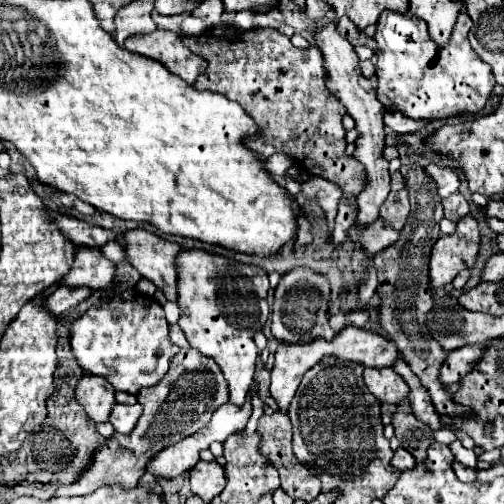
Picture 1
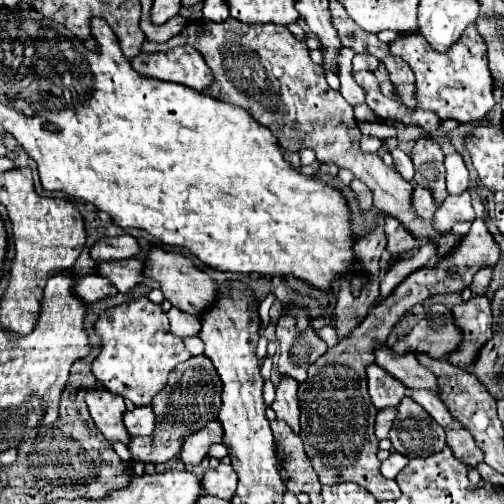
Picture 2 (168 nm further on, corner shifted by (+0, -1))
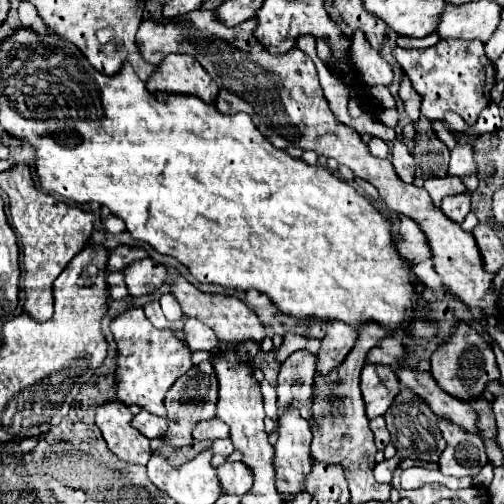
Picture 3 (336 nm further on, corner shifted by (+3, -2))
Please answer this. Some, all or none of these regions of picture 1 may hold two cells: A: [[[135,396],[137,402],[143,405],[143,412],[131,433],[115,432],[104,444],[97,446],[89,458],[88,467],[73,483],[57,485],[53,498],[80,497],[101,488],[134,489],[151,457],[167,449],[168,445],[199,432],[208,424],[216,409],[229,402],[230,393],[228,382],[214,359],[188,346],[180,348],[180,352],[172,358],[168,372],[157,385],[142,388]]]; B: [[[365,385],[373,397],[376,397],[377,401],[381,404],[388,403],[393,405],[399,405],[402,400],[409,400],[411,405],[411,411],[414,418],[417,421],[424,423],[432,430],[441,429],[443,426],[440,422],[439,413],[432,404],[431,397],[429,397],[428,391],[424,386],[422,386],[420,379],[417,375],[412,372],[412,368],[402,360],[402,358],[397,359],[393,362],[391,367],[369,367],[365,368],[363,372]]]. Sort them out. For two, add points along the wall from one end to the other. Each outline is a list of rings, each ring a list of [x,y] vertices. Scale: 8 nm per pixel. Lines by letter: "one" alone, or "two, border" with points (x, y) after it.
A: one
B: two, border (393, 366), (392, 368), (407, 385), (408, 393), (406, 398)

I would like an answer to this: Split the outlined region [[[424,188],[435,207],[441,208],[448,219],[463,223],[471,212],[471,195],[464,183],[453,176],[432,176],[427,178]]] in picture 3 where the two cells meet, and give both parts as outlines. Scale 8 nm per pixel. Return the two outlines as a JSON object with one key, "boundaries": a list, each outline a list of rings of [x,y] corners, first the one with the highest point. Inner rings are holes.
{"boundaries":[[[[432,176],[427,178],[424,184],[431,202],[438,208],[440,208],[440,203],[443,199],[467,191],[464,183],[453,176]]],[[[465,191],[464,193],[451,195],[443,199],[440,203],[440,208],[448,219],[453,220],[457,224],[461,224],[467,218],[468,213],[471,212],[471,205],[470,192]]]]}

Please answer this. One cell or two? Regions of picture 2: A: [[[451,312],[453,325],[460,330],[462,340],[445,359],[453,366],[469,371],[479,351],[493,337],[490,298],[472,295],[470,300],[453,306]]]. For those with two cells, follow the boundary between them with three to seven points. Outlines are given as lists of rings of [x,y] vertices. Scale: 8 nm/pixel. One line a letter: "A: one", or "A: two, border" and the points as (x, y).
A: one

